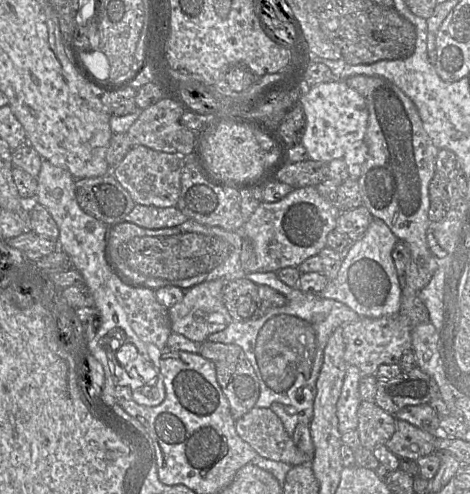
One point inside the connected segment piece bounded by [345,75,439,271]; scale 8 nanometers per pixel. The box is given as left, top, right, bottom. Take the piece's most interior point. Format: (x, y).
(394, 184)

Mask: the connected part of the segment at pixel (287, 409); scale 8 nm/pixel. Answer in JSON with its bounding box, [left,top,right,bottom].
[207,272,361,437]

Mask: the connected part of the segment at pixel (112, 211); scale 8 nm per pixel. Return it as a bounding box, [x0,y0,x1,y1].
[75,171,135,227]

